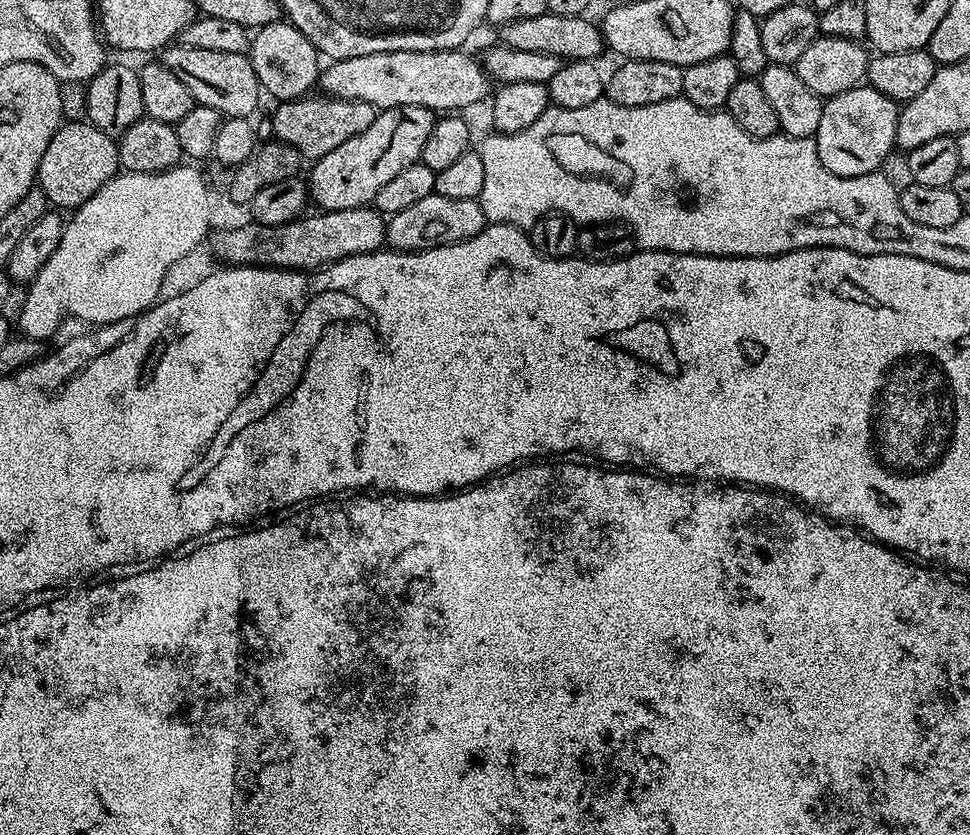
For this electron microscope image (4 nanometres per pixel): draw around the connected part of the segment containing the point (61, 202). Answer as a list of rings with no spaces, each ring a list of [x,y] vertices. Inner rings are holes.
[[[64,122],[50,146],[46,146],[46,154],[40,159],[38,186],[46,194],[49,205],[57,209],[75,210],[86,203],[120,168],[120,159],[116,149],[117,141],[107,132],[95,128],[87,122]]]

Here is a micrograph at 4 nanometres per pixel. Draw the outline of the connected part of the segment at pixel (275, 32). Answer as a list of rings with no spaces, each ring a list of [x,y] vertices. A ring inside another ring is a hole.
[[[286,20],[257,29],[250,42],[248,57],[258,74],[261,89],[280,102],[299,99],[309,93],[315,87],[322,70],[321,65],[318,66],[319,52],[313,43]]]

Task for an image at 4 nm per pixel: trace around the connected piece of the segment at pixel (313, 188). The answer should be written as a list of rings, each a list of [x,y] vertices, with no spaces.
[[[398,106],[397,108],[383,109],[374,118],[373,124],[368,129],[362,130],[362,134],[354,134],[354,138],[342,142],[342,146],[330,150],[330,154],[326,154],[311,165],[312,173],[306,176],[311,203],[313,205],[316,203],[317,209],[325,212],[350,210],[371,205],[376,199],[378,190],[382,190],[382,186],[386,186],[386,182],[391,182],[401,170],[406,170],[406,166],[419,161],[422,146],[426,146],[426,138],[430,138],[430,130],[436,122],[437,117],[431,108]]]

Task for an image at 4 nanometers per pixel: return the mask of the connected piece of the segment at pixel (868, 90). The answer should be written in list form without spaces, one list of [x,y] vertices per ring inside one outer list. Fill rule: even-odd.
[[[861,86],[854,90],[846,90],[846,94],[827,97],[822,110],[822,122],[818,122],[818,130],[814,137],[822,166],[826,166],[826,170],[830,170],[836,176],[861,176],[877,171],[881,167],[880,163],[896,148],[899,117],[900,108],[897,101],[870,86]]]

